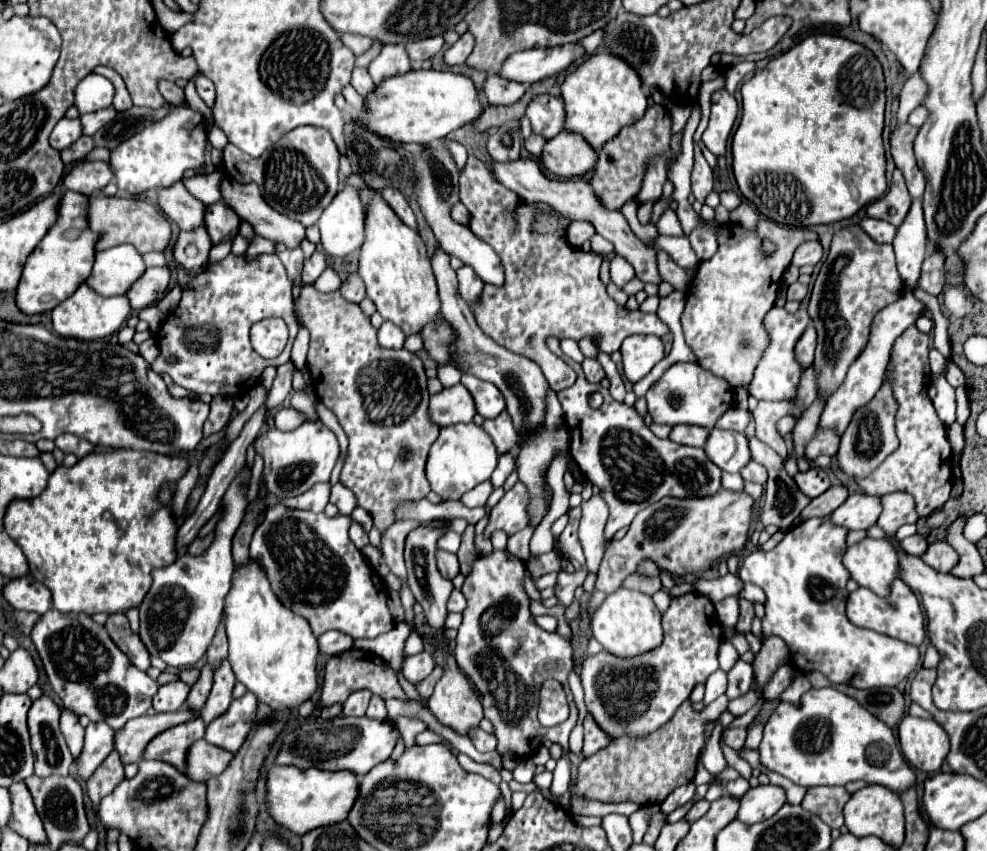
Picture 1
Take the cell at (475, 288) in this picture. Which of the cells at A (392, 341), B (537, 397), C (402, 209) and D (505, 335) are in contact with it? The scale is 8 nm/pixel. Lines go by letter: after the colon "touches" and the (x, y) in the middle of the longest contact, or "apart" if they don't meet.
A: apart
B: touches (458, 289)
C: apart
D: touches (478, 295)

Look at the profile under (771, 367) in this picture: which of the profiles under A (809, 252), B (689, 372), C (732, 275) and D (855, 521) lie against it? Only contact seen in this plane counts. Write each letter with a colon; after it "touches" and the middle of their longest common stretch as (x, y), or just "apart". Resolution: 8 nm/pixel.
A: apart
B: apart
C: touches (767, 342)
D: apart

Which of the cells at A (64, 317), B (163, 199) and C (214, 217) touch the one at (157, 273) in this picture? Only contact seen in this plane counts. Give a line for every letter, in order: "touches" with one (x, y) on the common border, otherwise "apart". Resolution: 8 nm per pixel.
A: touches (129, 303)
B: apart
C: apart

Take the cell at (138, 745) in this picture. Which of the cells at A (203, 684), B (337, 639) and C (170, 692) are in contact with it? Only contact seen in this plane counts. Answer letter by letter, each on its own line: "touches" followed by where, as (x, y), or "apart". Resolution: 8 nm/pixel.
A: touches (190, 709)
B: apart
C: touches (169, 711)

